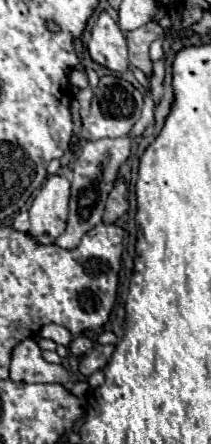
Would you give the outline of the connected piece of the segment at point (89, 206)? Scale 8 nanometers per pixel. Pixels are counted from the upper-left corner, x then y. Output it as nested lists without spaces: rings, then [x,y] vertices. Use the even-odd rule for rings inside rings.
[[[150,85],[146,89],[144,96],[144,105],[140,117],[140,121],[134,125],[134,129],[130,131],[130,135],[120,137],[120,139],[98,139],[98,141],[88,141],[82,147],[80,157],[74,161],[74,179],[72,179],[72,195],[70,195],[70,213],[68,213],[68,227],[66,231],[58,237],[56,245],[64,247],[64,249],[74,249],[78,245],[78,241],[82,239],[82,235],[90,229],[94,229],[104,215],[106,209],[106,199],[108,193],[112,191],[114,183],[118,181],[118,173],[120,173],[120,165],[128,159],[130,155],[130,143],[134,137],[142,135],[146,129],[154,121],[154,102],[151,98]]]

